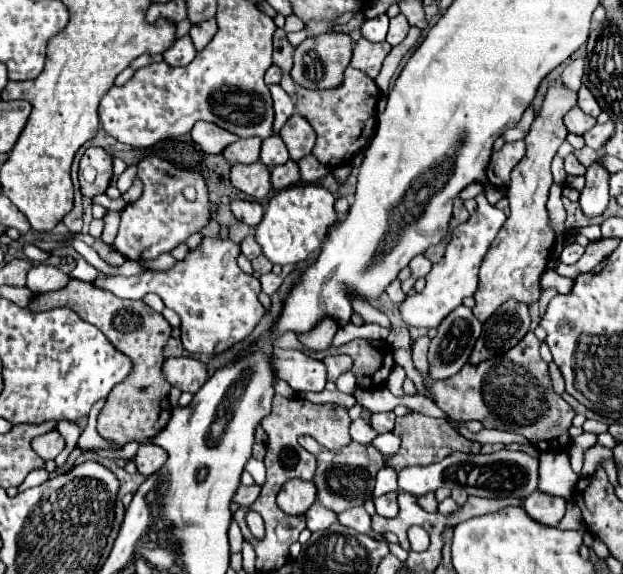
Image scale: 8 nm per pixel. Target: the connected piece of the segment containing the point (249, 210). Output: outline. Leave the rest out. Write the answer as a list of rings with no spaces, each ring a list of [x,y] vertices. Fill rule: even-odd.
[[[233,200],[231,210],[237,220],[241,220],[249,226],[257,226],[263,218],[263,212],[265,212],[259,202],[249,202],[249,200]]]

